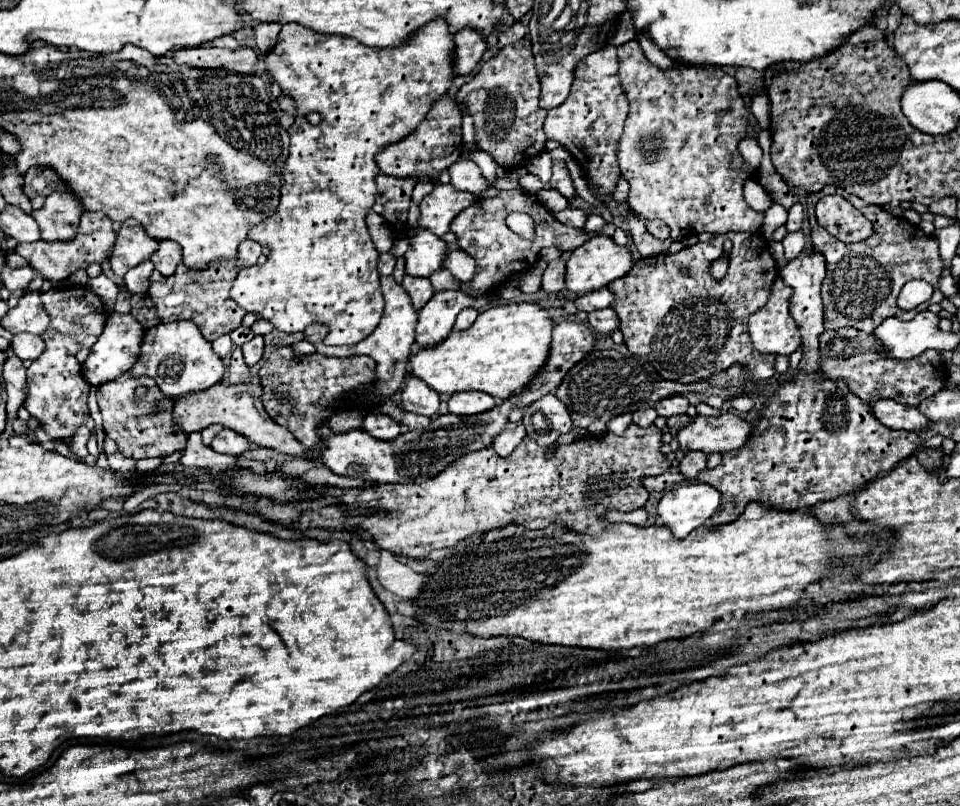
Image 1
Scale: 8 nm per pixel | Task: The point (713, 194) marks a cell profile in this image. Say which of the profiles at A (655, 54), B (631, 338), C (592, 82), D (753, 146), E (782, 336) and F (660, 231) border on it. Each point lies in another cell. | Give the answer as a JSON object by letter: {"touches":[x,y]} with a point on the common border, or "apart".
{"A":{"touches":[650,61]},"B":{"touches":[736,232]},"C":{"touches":[627,113]},"D":{"touches":[742,158]},"E":"apart","F":{"touches":[662,221]}}

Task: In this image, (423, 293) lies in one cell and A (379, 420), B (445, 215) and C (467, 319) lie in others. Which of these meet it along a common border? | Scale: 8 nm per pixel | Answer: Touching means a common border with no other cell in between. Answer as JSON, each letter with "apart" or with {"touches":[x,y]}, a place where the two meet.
{"A":"apart","B":"apart","C":"apart"}

